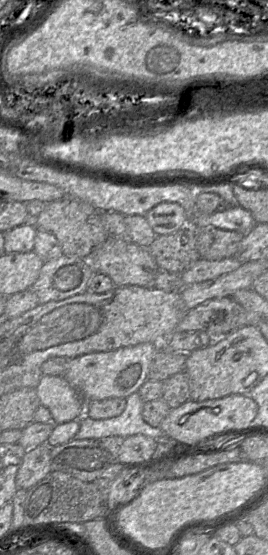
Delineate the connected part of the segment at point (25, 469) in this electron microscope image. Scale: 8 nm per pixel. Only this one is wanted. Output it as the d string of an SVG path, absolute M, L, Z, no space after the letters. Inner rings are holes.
M46 443L27 449L17 472L17 487L27 490L51 471L50 447Z

